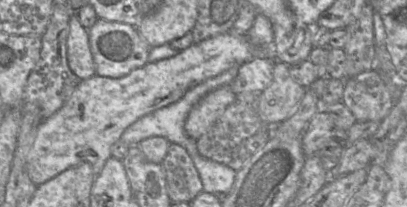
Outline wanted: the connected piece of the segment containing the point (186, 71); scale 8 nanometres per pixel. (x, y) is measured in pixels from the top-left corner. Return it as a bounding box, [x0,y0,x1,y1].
[26,31,260,185]

